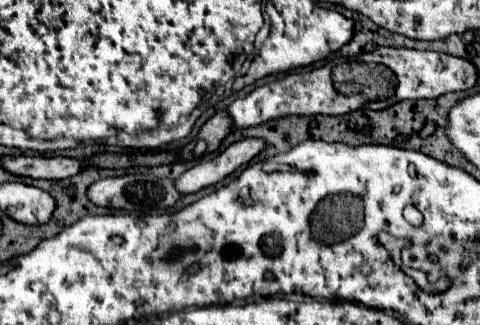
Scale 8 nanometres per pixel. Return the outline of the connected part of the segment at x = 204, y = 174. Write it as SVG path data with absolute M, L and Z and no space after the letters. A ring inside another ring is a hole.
M244 138L240 142L234 142L214 160L208 160L184 172L176 180L176 190L180 194L192 194L206 186L212 186L224 180L228 174L232 174L238 166L250 162L262 148L264 148L264 142L258 138Z

